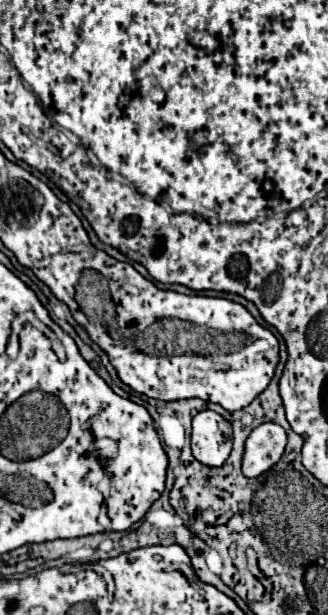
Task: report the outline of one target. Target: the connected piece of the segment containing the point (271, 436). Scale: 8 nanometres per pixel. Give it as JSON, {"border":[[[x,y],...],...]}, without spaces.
{"border":[[[265,422],[257,426],[247,442],[245,442],[245,456],[243,456],[243,474],[247,478],[257,478],[271,466],[275,466],[285,450],[287,434],[279,424]]]}

